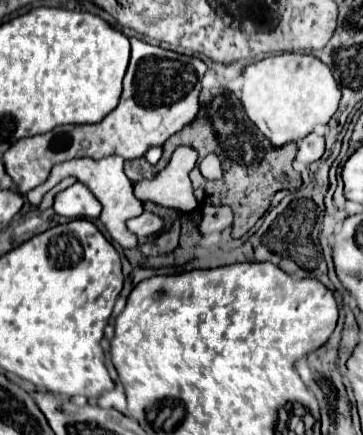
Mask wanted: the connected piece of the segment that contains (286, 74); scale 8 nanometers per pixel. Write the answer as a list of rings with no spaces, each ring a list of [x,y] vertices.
[[[273,55],[245,67],[243,77],[245,85],[241,91],[241,103],[245,113],[275,147],[307,137],[319,123],[327,125],[341,99],[331,69],[313,55]]]

